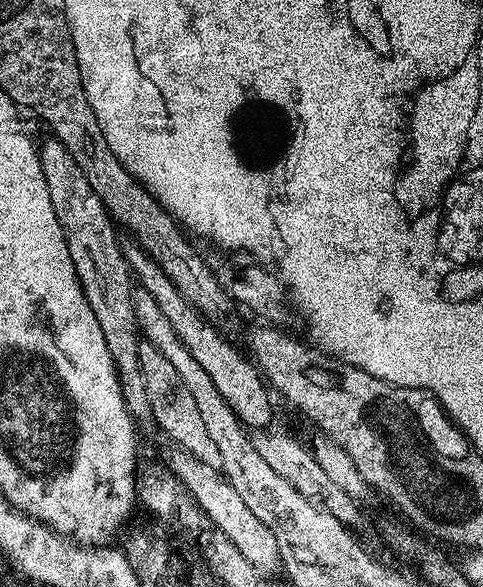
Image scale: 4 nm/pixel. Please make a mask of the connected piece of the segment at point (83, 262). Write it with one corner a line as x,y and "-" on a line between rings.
47,137
43,144
38,144
37,150
45,173
45,185
49,185
53,213
57,213
57,221
61,221
61,229
69,245
69,257
89,301
89,309
93,309
93,317
97,317
97,325
101,325
101,333
105,333
105,345
109,345
109,353
115,362
115,372
128,412
134,420
150,420
149,393
145,393
145,377
139,360
141,332
135,316
136,288
131,269
123,256
124,246
119,243
117,224
105,209
101,197
93,193
93,185
89,185
85,173
81,173
77,161
73,161
69,149
65,149
59,139

